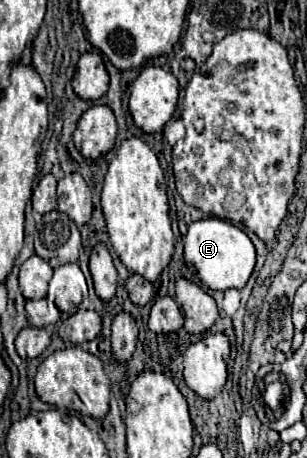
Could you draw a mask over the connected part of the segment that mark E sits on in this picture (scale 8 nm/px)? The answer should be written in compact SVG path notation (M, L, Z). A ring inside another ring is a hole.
M207 218L189 224L187 236L183 236L185 244L185 264L193 264L197 276L211 290L229 290L243 288L255 268L255 248L249 236L221 218Z

